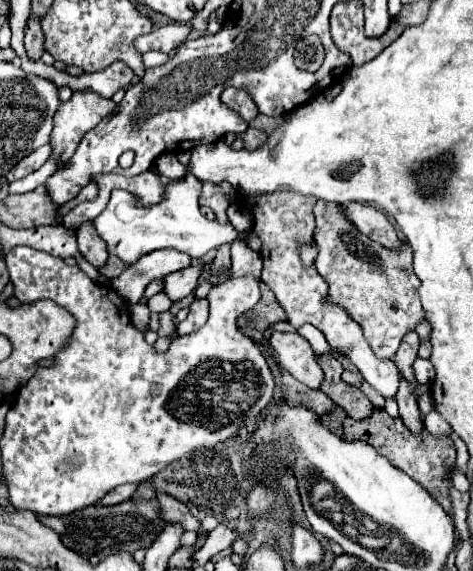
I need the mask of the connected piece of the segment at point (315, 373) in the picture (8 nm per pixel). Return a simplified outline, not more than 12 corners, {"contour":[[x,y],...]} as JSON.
{"contour":[[273,333],[279,365],[297,381],[319,389],[323,371],[299,333]]}

